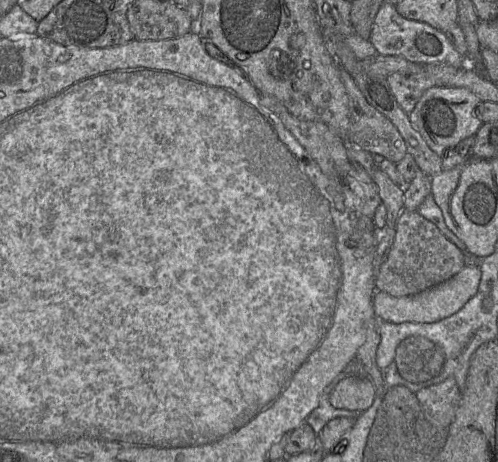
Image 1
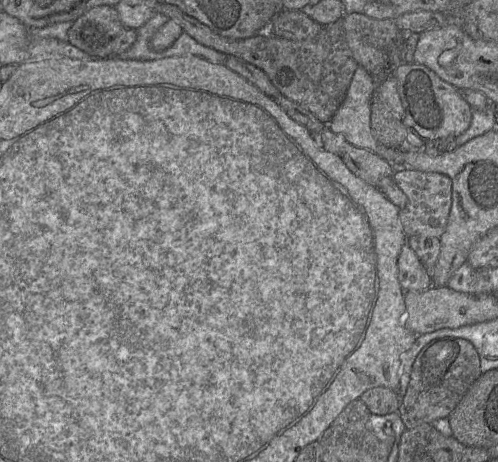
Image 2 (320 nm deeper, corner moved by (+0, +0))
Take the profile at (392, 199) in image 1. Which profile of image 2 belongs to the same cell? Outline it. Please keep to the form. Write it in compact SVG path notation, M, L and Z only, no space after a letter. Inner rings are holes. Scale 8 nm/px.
M348 145L341 158L348 169L366 183L378 187L383 178L394 174L393 165L378 154Z

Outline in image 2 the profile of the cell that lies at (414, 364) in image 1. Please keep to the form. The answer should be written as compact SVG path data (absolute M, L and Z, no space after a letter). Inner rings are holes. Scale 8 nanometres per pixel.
M443 338L430 342L417 356L411 379L401 398L398 413L406 428L449 418L471 385L482 374L480 356L474 345L463 338Z

